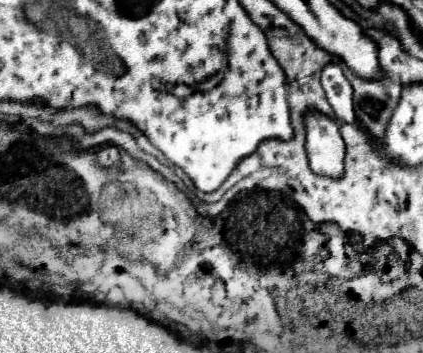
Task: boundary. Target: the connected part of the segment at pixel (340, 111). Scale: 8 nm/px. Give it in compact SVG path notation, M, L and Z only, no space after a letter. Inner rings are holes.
M329 63L321 72L321 85L325 89L327 101L335 111L335 117L345 123L353 123L353 89L351 83L345 79L341 67L337 63Z

